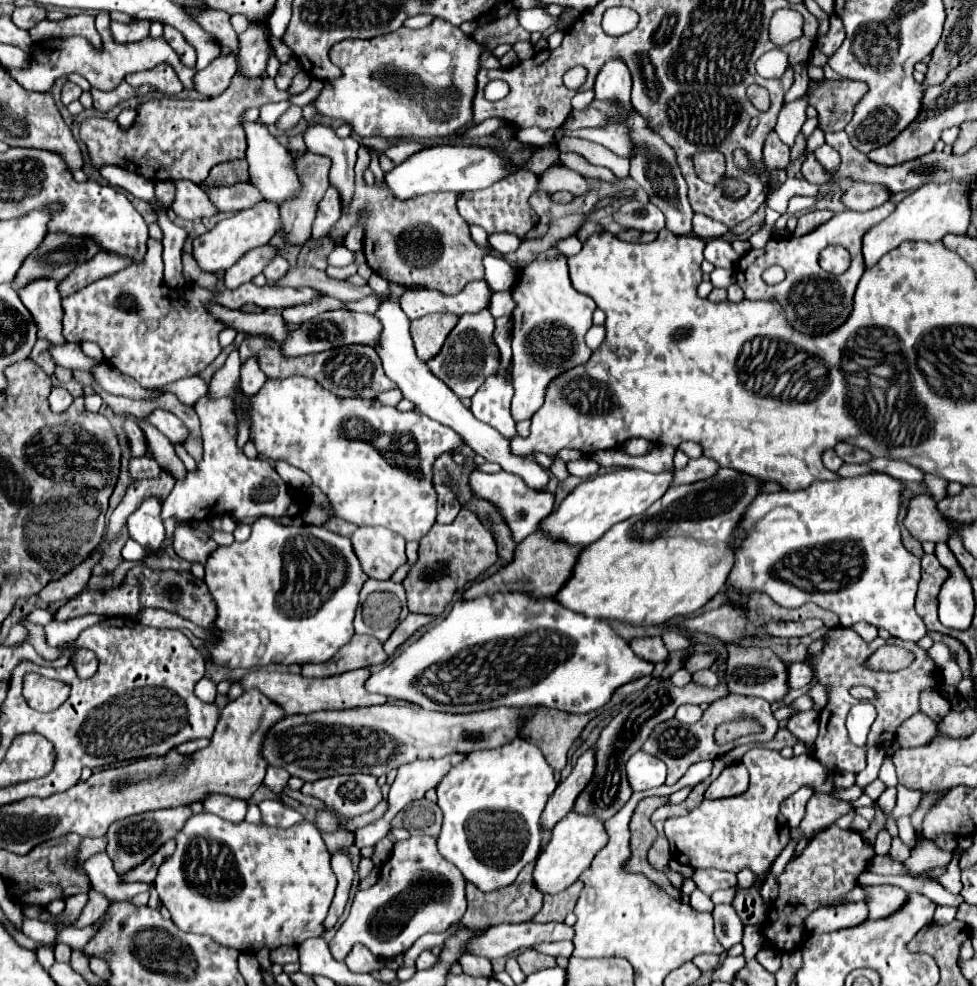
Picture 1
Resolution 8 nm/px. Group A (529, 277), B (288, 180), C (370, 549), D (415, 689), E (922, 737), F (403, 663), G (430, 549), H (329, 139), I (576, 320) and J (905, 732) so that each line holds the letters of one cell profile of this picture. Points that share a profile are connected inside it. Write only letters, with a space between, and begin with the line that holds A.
A I
B
C
D F
E J
G
H

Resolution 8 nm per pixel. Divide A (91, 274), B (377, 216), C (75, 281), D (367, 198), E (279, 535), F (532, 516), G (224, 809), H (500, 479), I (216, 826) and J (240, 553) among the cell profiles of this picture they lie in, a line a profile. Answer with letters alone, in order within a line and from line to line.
A C
B D
E J
F H
G
I

